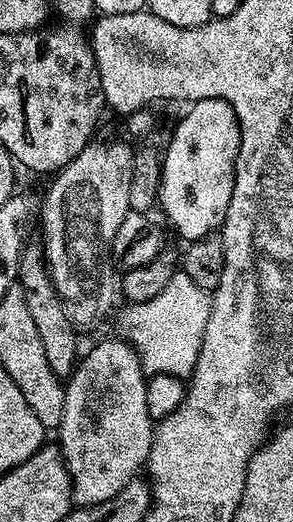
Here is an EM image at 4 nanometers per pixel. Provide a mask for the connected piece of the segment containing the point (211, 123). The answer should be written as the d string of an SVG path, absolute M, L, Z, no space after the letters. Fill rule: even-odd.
M211 98L200 99L189 104L190 112L179 121L174 127L174 136L170 139L170 144L167 145L166 151L162 155L162 180L160 181L160 189L158 190L157 206L162 207L162 211L166 214L166 219L186 238L186 241L202 239L203 236L215 232L221 228L222 222L226 219L228 213L228 205L232 205L232 189L236 181L236 165L238 164L238 154L240 153L240 125L238 118L234 112L233 105L226 98Z

